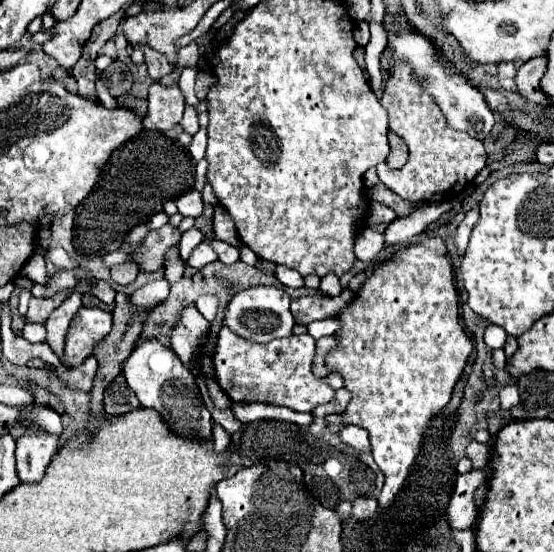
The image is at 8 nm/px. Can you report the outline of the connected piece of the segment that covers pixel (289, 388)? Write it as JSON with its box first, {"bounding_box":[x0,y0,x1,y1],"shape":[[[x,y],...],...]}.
{"bounding_box":[212,328,334,412],"shape":[[[220,328],[212,364],[216,380],[232,402],[262,402],[284,406],[294,412],[312,412],[316,406],[334,398],[334,390],[312,372],[316,340],[308,334],[278,338],[268,344],[252,344],[234,332]]]}

